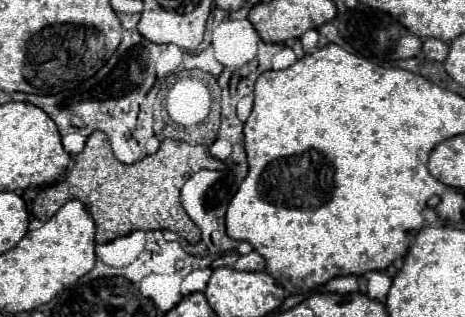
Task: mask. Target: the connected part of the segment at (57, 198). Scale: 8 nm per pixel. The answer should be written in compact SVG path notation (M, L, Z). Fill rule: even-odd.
M93 131L87 137L85 149L75 155L75 167L61 183L43 189L35 197L31 211L37 219L49 221L63 203L79 199L85 207L93 207L99 243L111 241L111 237L123 237L135 229L169 229L189 243L199 243L201 233L195 233L195 223L185 213L179 193L185 177L199 169L221 169L221 165L223 163L215 159L205 145L165 139L157 153L145 155L141 161L133 163L133 167L127 167L115 159L107 135L103 131Z

